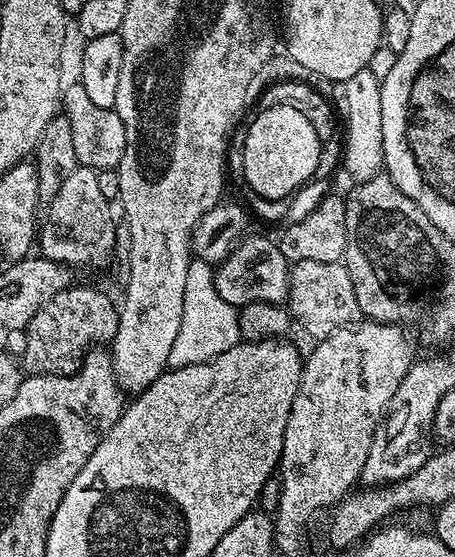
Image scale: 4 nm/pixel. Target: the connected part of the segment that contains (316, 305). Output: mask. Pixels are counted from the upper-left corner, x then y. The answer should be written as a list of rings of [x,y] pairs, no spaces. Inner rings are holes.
[[[339,261],[334,263],[295,262],[289,268],[286,282],[286,308],[312,339],[329,337],[334,331],[343,329],[357,316],[354,283],[348,268]]]

